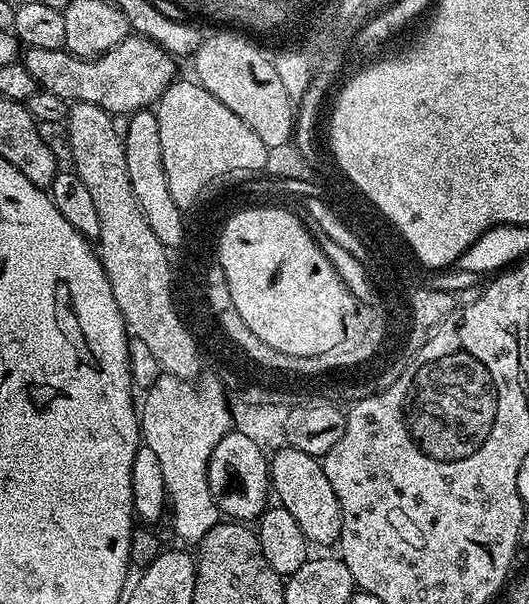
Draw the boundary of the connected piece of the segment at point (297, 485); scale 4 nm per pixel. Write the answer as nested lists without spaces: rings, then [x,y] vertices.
[[[284,446],[271,455],[270,461],[271,489],[279,505],[291,514],[292,518],[304,531],[307,541],[320,546],[335,545],[342,529],[342,516],[339,514],[339,502],[328,476],[324,474],[321,461],[312,455],[295,448]]]

